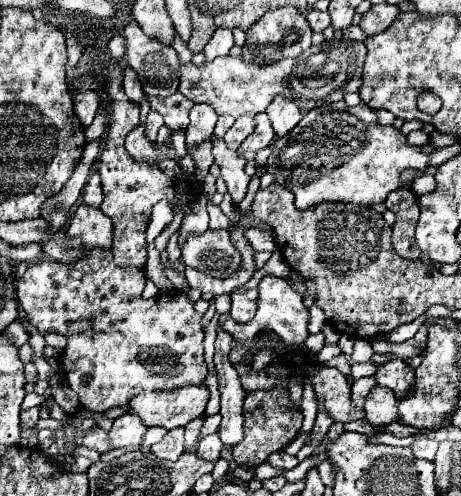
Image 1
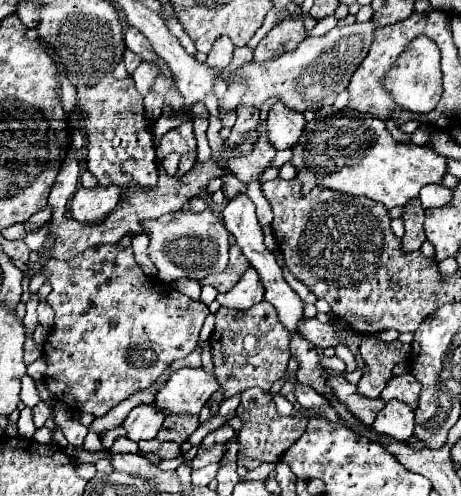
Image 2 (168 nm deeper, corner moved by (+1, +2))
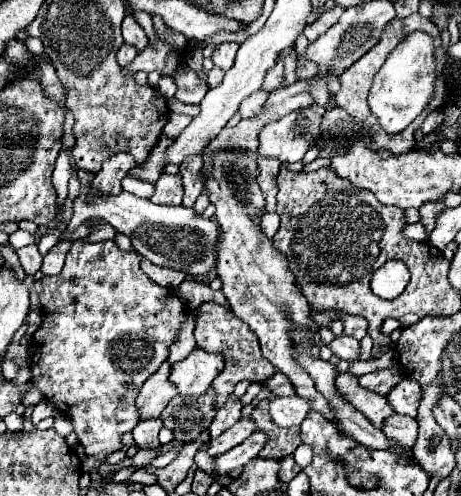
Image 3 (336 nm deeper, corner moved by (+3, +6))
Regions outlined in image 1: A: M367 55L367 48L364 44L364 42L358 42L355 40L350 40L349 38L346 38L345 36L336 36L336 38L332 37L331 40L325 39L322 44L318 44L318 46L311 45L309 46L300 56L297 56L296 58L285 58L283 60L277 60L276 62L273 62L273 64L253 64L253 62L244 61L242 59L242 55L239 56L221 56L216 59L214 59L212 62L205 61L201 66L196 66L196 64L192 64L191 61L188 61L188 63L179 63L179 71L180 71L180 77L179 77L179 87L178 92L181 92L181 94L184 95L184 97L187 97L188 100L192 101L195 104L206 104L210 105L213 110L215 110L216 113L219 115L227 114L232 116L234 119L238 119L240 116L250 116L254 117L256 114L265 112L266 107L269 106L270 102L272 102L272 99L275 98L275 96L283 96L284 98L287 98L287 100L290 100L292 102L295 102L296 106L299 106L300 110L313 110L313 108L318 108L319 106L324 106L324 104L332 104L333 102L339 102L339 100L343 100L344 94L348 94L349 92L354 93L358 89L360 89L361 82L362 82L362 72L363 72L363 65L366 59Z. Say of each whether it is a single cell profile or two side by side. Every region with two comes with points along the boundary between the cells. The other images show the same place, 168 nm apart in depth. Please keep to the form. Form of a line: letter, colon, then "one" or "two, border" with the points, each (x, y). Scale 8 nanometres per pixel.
A: one

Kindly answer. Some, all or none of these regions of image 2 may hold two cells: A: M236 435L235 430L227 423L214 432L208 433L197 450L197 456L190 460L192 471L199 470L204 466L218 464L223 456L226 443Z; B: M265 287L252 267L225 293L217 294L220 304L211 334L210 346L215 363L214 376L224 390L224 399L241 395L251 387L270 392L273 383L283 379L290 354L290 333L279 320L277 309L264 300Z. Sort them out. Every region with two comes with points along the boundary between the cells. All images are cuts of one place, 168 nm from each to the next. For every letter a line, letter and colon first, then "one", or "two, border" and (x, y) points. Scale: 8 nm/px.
A: two, border (225, 444), (214, 444), (207, 448), (200, 445)
B: two, border (263, 299), (244, 310), (228, 306), (220, 307)

